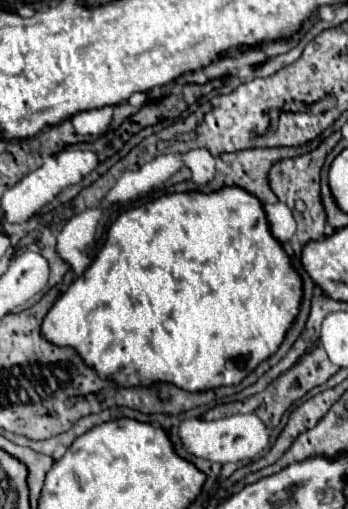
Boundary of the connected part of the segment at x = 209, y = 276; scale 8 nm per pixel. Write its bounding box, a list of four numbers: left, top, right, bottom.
[42,187,302,391]

